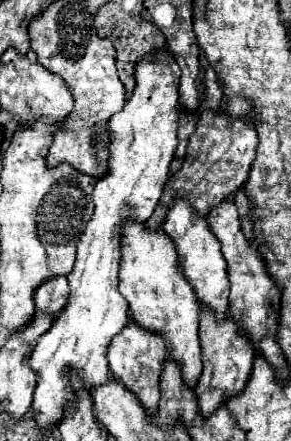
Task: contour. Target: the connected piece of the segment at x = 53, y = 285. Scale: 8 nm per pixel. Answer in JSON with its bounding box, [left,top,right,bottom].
[35,277,69,315]

